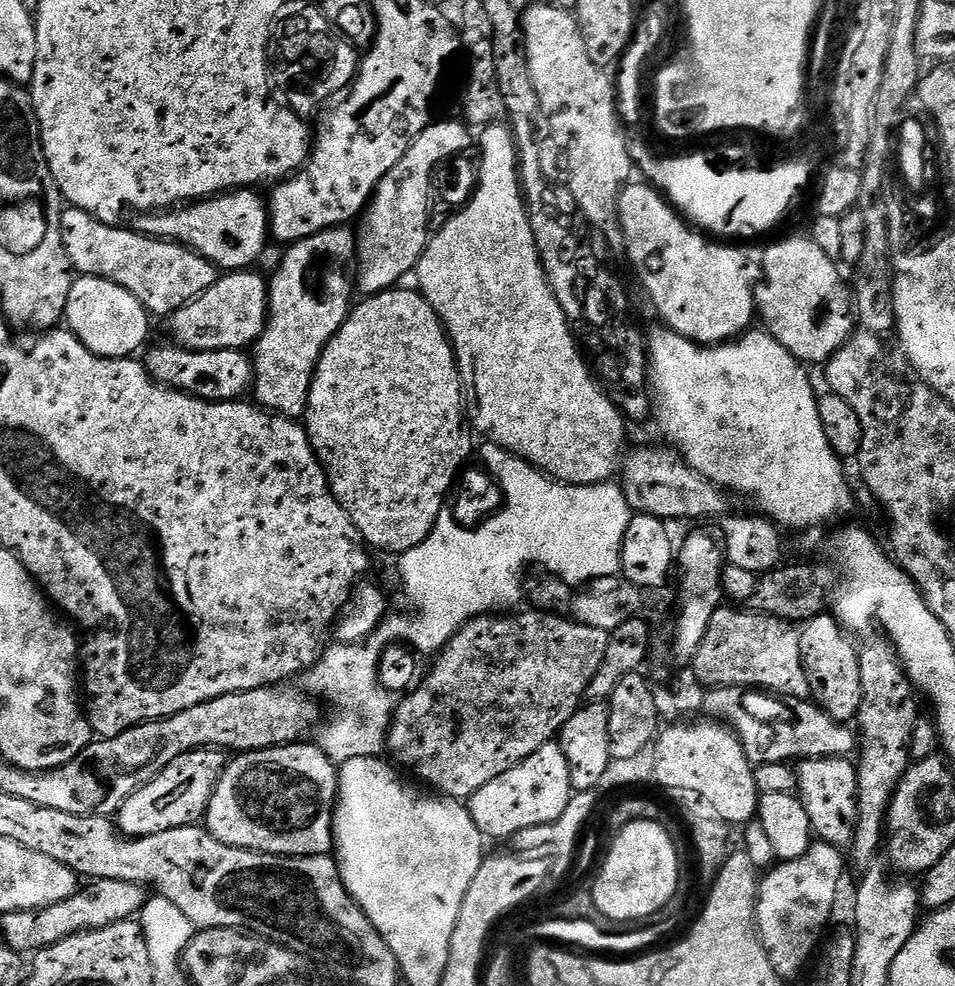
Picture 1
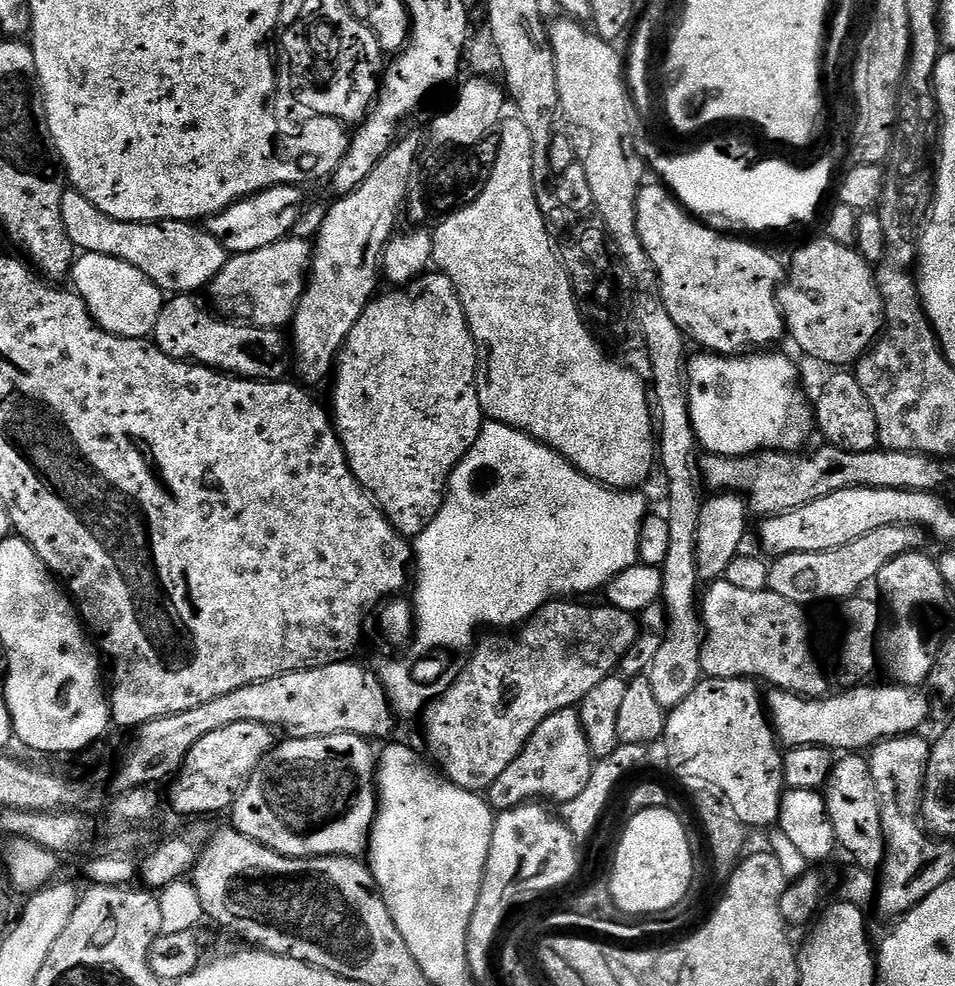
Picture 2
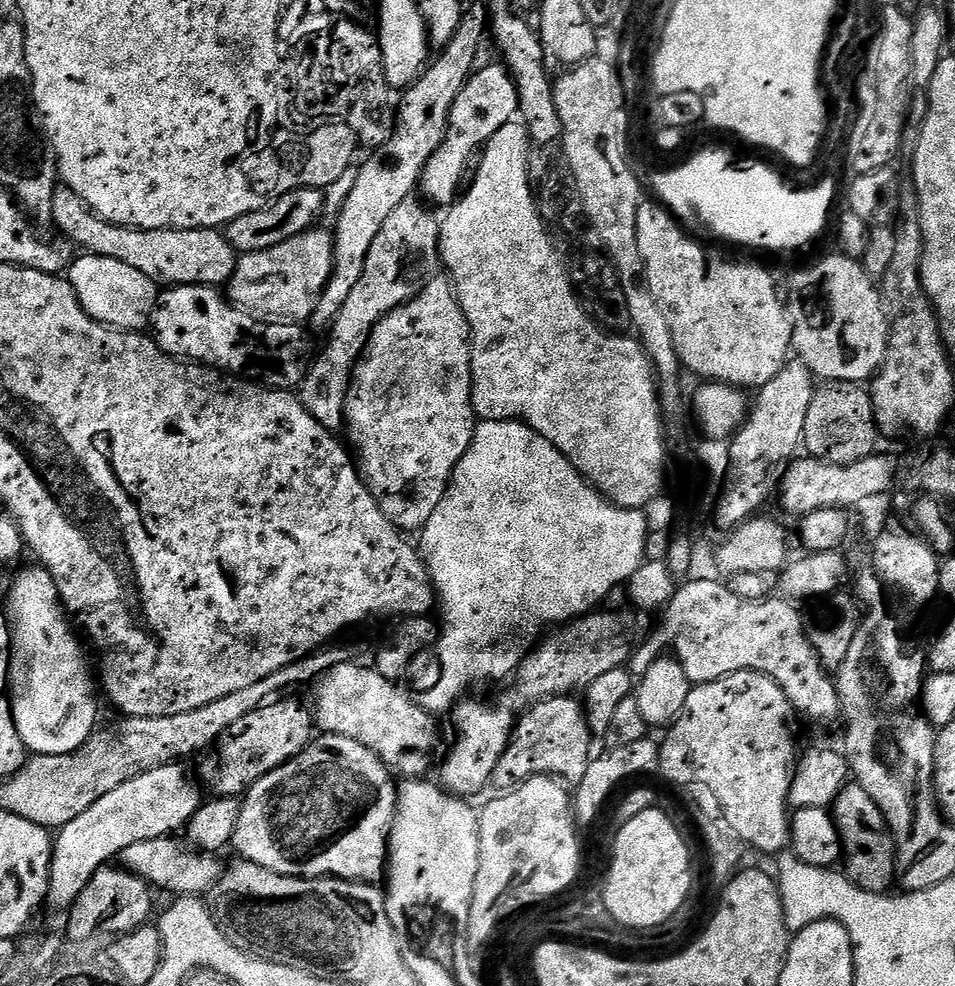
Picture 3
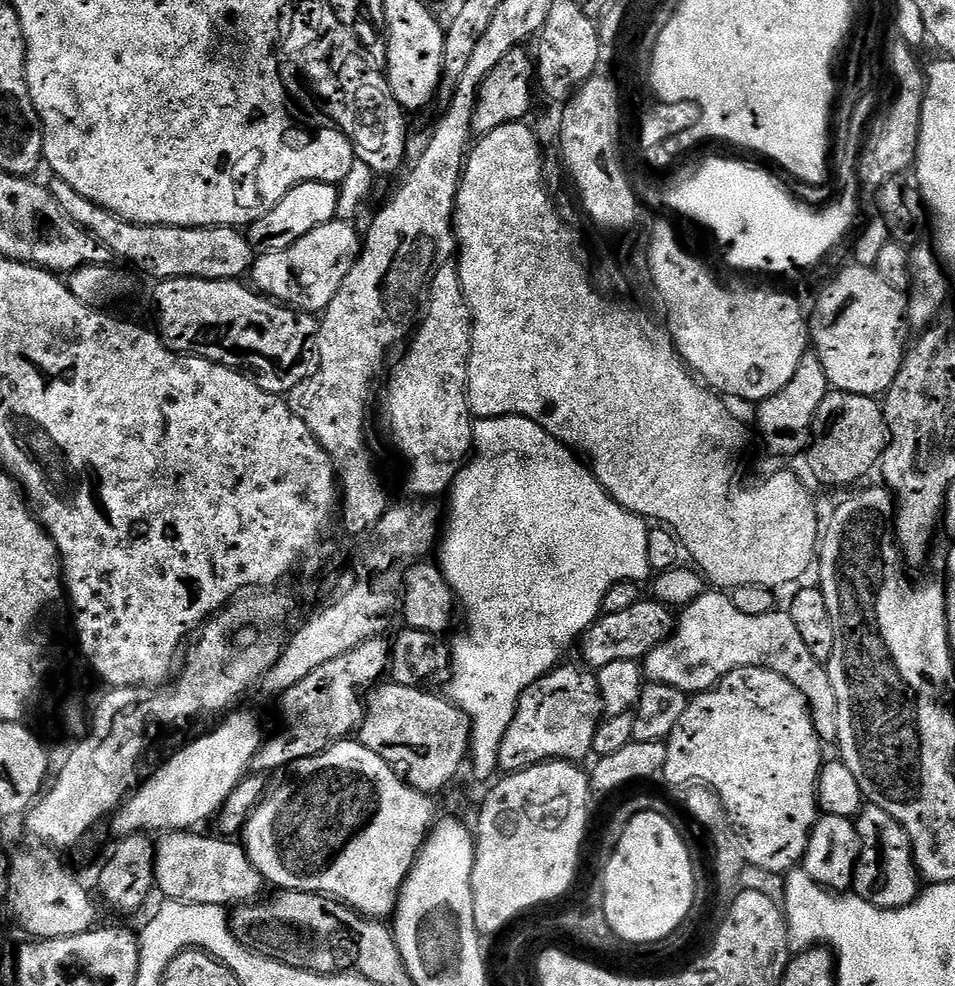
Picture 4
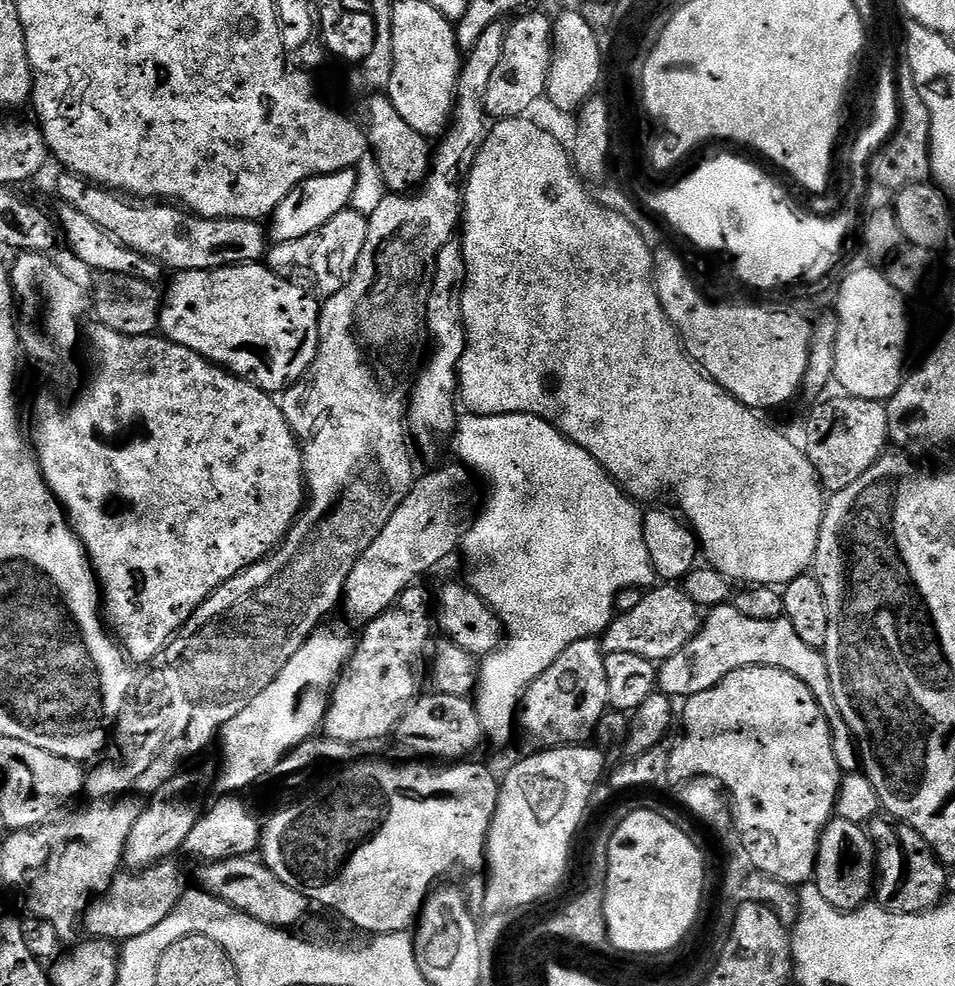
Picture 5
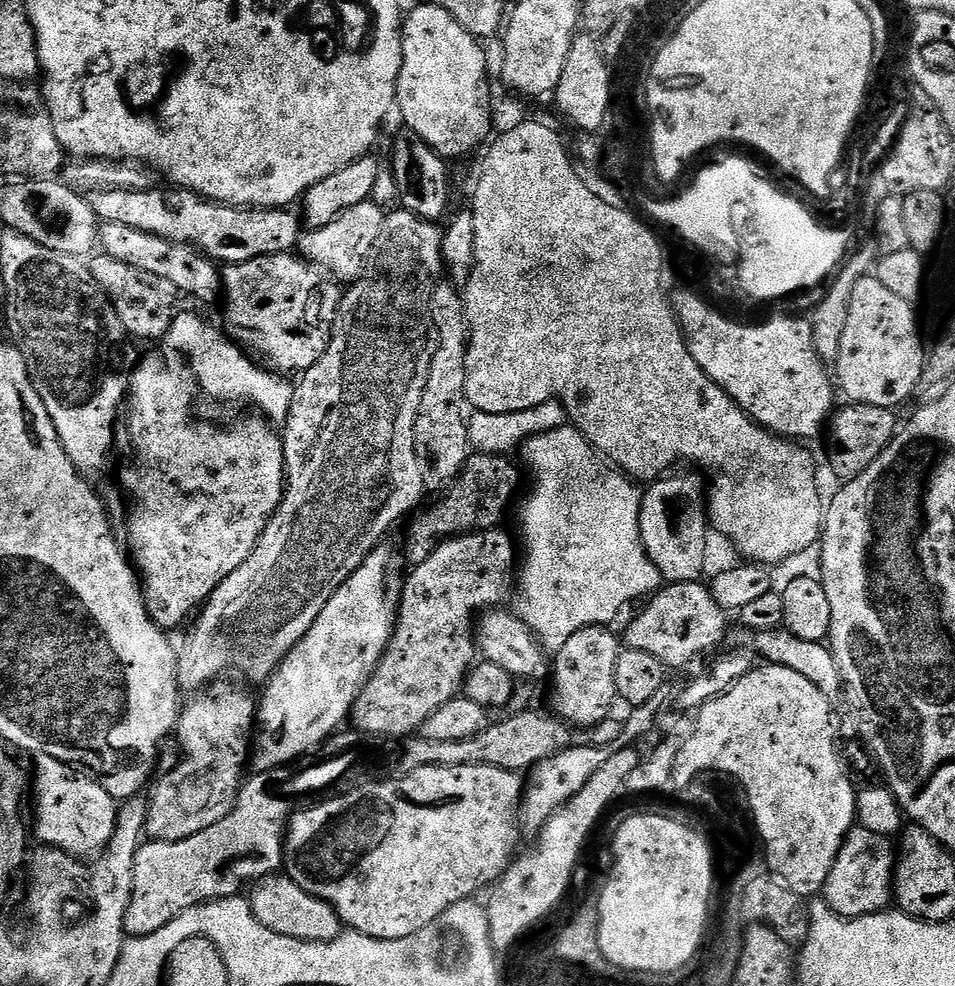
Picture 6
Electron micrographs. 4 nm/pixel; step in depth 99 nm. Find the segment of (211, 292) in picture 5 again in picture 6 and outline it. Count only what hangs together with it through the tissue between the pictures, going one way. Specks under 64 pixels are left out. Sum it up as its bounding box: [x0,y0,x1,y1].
[222,252,342,374]

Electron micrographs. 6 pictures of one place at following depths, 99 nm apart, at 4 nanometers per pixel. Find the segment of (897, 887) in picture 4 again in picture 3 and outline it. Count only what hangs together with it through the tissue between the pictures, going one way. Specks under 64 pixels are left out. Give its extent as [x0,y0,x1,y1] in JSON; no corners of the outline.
[830,782,897,893]

